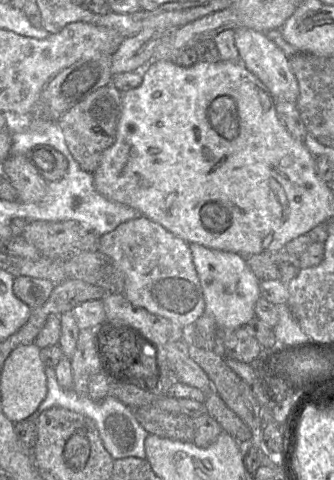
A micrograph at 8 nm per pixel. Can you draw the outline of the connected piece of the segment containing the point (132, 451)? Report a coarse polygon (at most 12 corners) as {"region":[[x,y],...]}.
{"region":[[46,366],[47,394],[33,415],[53,407],[94,422],[113,460],[146,459],[149,433],[114,396],[96,402],[62,388]]}

